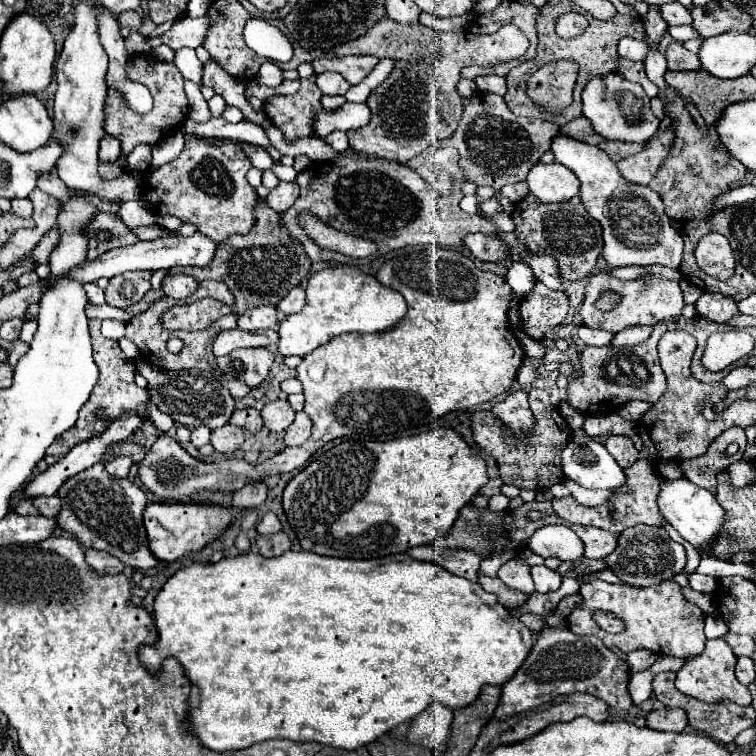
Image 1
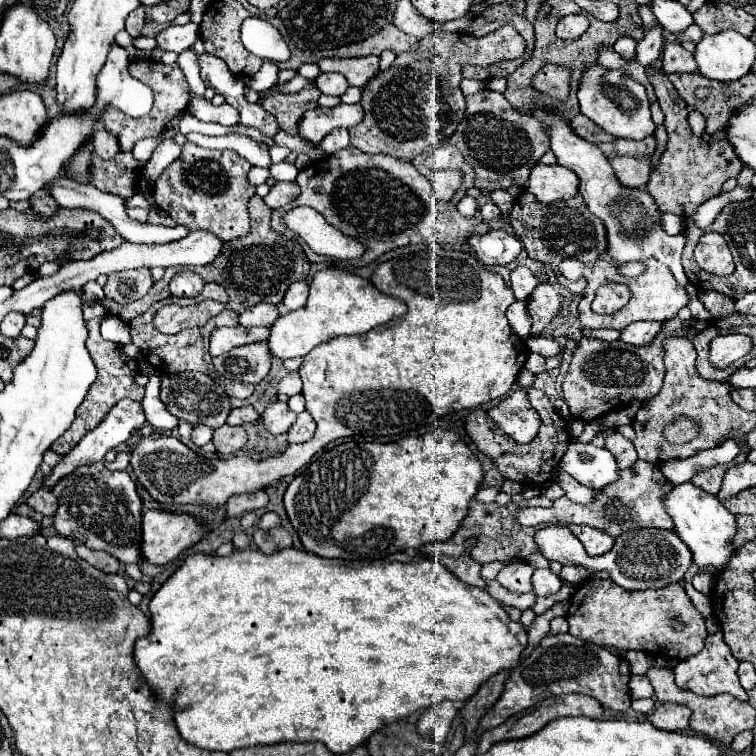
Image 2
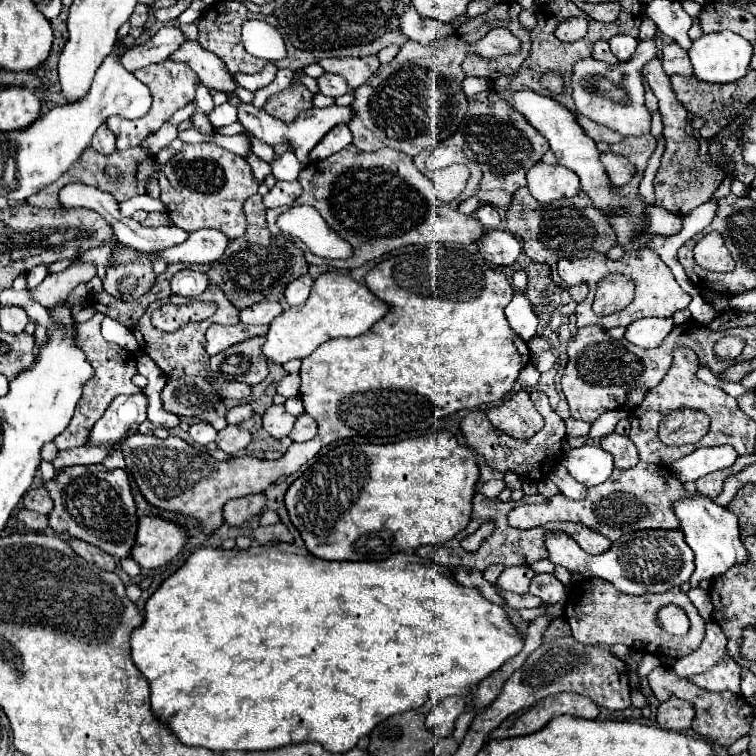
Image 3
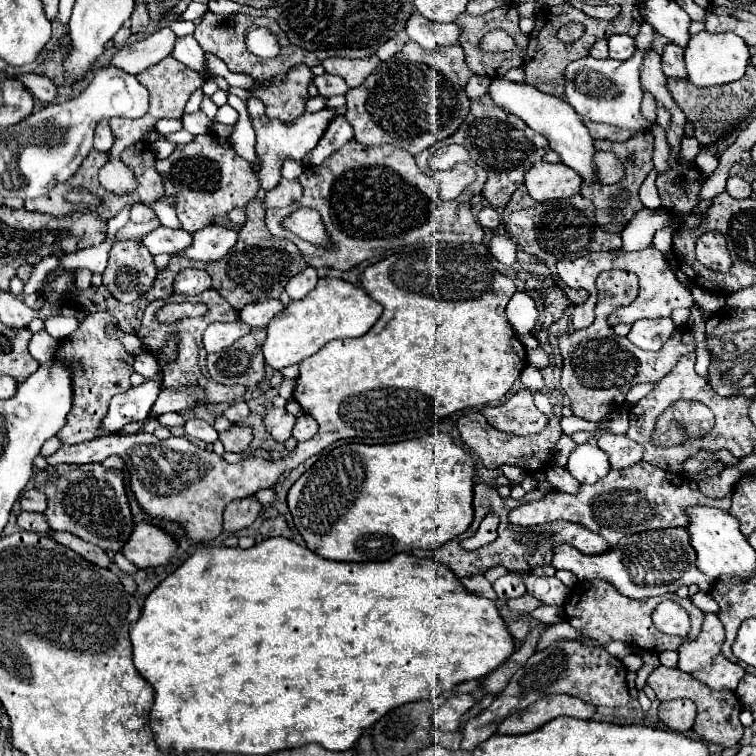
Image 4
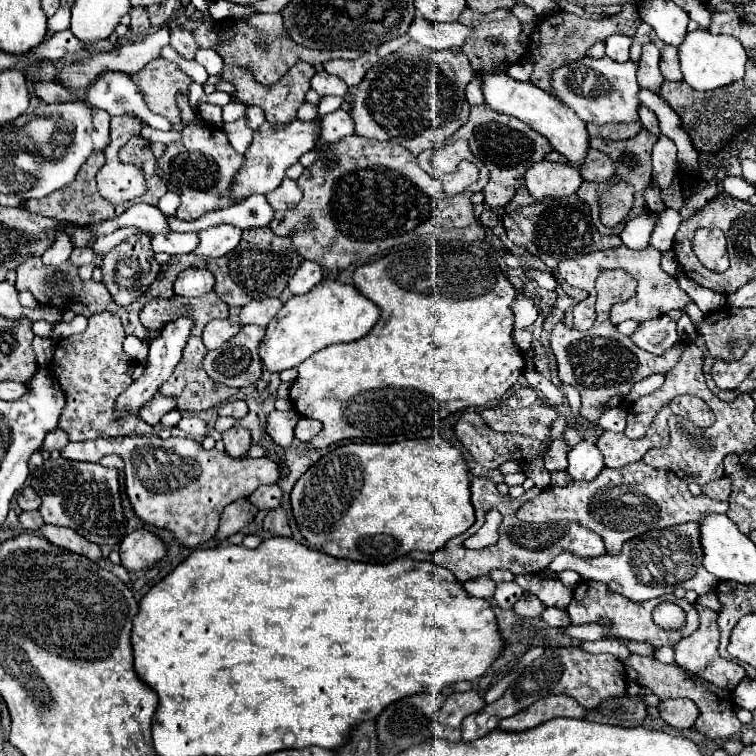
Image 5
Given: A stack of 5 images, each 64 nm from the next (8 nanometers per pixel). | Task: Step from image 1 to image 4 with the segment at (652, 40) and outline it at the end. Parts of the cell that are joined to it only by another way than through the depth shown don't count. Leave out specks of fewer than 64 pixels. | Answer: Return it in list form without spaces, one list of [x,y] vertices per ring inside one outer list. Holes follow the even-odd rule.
[[[636,50],[636,54],[632,54],[632,58],[624,62],[618,62],[612,58],[596,60],[592,56],[572,62],[566,68],[566,102],[580,114],[580,118],[588,118],[592,122],[602,122],[602,124],[612,124],[630,132],[650,130],[652,124],[640,112],[642,60],[644,60],[644,50]]]

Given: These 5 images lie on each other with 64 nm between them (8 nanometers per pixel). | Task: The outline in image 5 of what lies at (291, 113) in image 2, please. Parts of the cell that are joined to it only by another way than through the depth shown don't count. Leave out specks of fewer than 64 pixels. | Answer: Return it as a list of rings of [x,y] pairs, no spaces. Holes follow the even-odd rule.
[[[304,62],[304,72],[300,70],[300,72],[286,72],[286,76],[284,78],[280,78],[274,86],[262,86],[262,84],[258,84],[254,78],[252,78],[252,74],[250,74],[250,70],[246,70],[246,68],[238,68],[238,66],[224,66],[224,72],[220,74],[226,82],[232,82],[234,86],[236,86],[236,98],[240,100],[240,102],[244,102],[244,104],[258,104],[258,106],[262,106],[262,110],[266,112],[266,120],[268,122],[274,122],[274,124],[288,124],[288,122],[292,122],[294,118],[296,118],[296,112],[298,112],[298,108],[304,104],[304,96],[306,96],[306,92],[310,90],[310,78],[316,74],[316,70],[314,70],[314,66],[310,66],[310,64],[306,64]]]

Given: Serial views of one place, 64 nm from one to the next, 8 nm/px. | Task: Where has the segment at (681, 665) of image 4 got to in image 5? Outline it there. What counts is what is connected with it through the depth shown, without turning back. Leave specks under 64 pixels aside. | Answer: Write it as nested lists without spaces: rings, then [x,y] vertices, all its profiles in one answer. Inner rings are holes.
[[[698,606],[698,612],[700,612],[700,628],[688,636],[688,638],[682,638],[676,646],[674,646],[674,652],[676,652],[676,664],[682,666],[684,670],[690,670],[694,674],[698,674],[702,680],[718,686],[718,688],[726,688],[726,690],[734,690],[734,686],[738,686],[738,682],[746,676],[744,668],[736,662],[728,662],[724,660],[720,654],[718,654],[718,644],[720,644],[720,630],[718,630],[718,624],[716,624],[716,618],[718,614],[708,610],[708,608],[702,608]]]

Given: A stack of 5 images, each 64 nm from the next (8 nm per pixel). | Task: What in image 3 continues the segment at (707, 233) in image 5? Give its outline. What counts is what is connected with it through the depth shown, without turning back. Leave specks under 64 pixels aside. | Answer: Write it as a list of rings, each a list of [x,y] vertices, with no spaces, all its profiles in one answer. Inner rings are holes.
[[[706,234],[698,244],[694,246],[694,258],[696,262],[710,270],[710,272],[732,272],[734,260],[724,246],[724,240],[720,234]]]

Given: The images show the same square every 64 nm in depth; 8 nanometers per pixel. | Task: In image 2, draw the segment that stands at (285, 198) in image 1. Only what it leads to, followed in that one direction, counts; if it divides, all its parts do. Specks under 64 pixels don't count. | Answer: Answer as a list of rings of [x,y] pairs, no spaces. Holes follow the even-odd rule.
[[[276,182],[270,188],[270,192],[264,196],[264,202],[270,208],[282,208],[282,206],[290,204],[298,194],[300,194],[300,188],[296,182]]]

